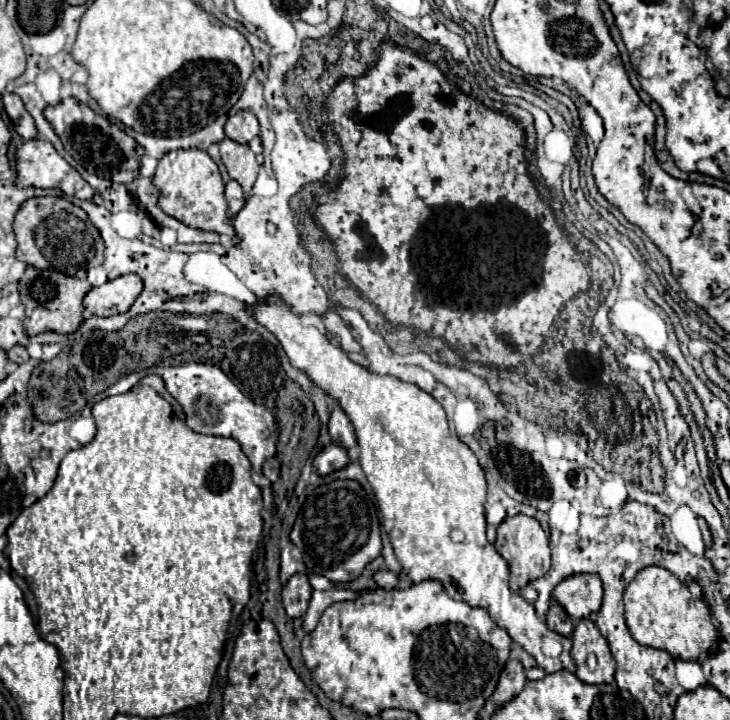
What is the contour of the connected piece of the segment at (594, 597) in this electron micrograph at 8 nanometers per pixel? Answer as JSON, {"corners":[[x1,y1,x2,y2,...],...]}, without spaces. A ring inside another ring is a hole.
{"corners":[[596,574,570,576,556,586,554,602,560,604,572,620,588,618,600,610,602,582]]}

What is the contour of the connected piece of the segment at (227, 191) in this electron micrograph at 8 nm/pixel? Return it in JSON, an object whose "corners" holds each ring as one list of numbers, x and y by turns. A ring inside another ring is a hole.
{"corners":[[230,180,226,182,226,188,224,188,224,196,226,196,226,202,228,202,228,216,236,216,240,212,240,208,244,206,244,192,240,188,240,184,236,180]]}

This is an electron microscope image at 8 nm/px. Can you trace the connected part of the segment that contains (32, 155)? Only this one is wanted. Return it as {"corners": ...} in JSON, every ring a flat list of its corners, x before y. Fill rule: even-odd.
{"corners":[[34,138,34,140,26,140,18,146,16,150,16,186,18,188,28,188,28,186,34,186,34,188,58,188,62,190,64,194,68,196,76,196,80,200,92,200,94,192,92,188,88,188,88,182,76,172,76,168,72,168,58,152,56,148,46,142,46,140,40,140,40,138]]}

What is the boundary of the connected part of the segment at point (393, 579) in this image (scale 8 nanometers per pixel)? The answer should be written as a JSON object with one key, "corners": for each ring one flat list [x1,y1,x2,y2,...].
{"corners":[[380,570,380,572,374,574,374,582,384,590,392,590,398,584,398,576,394,572,390,572,390,570]]}

